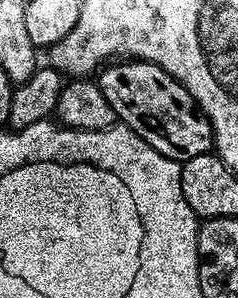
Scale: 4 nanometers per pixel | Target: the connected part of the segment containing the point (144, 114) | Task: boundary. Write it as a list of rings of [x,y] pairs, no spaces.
[[[142,59],[114,61],[98,70],[95,81],[103,89],[103,97],[115,109],[118,120],[128,127],[151,149],[171,157],[177,163],[185,163],[191,157],[210,154],[213,146],[211,121],[197,106],[197,102],[183,89],[171,73],[159,69],[159,65]]]

